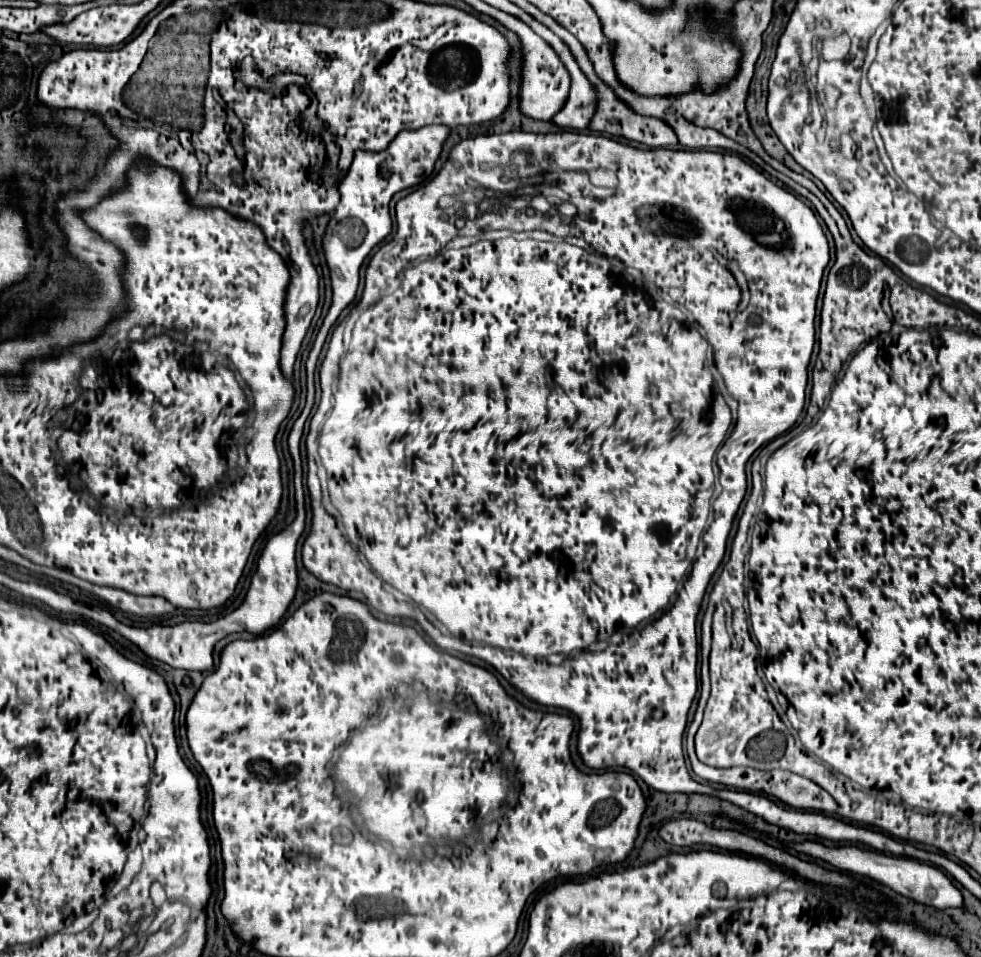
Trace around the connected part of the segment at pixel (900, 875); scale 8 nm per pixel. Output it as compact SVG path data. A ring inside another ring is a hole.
M804 840L804 842L788 842L788 848L794 848L796 852L808 854L812 858L824 860L828 864L832 864L834 868L842 870L842 872L852 872L858 876L868 876L888 888L892 888L894 892L912 898L916 902L934 906L934 908L962 908L962 894L960 890L946 878L946 874L930 864L924 862L914 862L910 858L898 858L898 856L888 856L888 854L878 854L874 850L864 850L858 846L838 846L838 848L830 848L824 846L820 842L812 842L812 840Z

